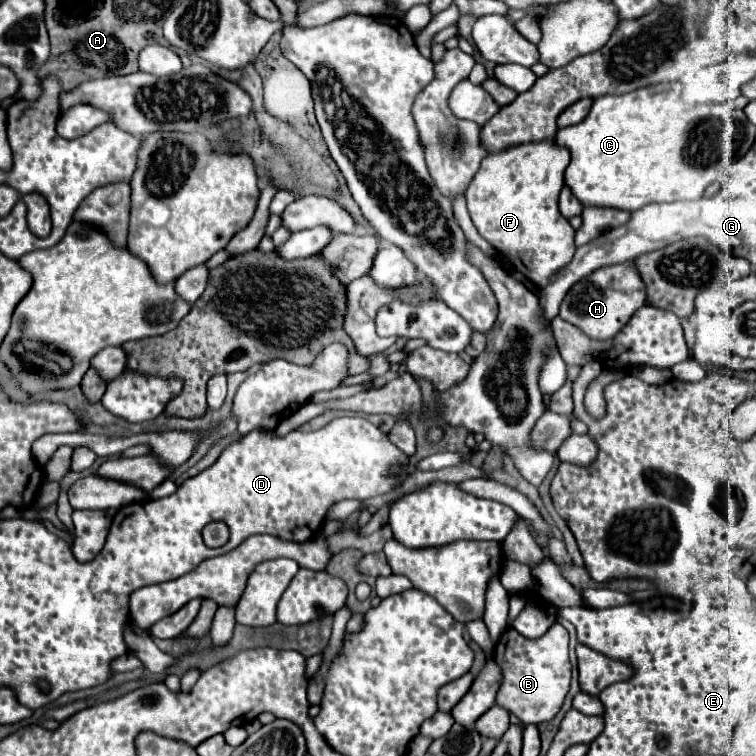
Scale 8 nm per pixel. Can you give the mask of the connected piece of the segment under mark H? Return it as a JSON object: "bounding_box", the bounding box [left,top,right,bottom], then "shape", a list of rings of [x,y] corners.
{"bounding_box":[560,264,646,340],"shape":[[[616,264],[592,272],[574,284],[560,304],[560,318],[580,328],[588,338],[612,340],[630,320],[630,316],[646,304],[646,288],[632,264]]]}

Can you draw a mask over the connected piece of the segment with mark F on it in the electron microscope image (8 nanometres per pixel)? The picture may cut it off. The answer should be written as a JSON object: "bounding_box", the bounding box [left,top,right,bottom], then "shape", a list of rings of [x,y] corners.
{"bounding_box":[466,140,576,288],"shape":[[[554,140],[518,144],[518,146],[486,156],[480,164],[476,178],[466,190],[468,212],[478,234],[486,242],[490,242],[494,250],[506,254],[516,272],[524,274],[530,282],[534,282],[540,288],[548,284],[554,272],[558,272],[572,260],[574,250],[576,250],[574,228],[568,224],[566,218],[560,216],[560,210],[558,210],[558,196],[564,186],[564,170],[568,162],[570,162],[568,148],[558,146]]]}

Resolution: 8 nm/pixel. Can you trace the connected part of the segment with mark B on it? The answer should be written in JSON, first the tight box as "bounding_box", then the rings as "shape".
{"bounding_box":[494,621,570,724],"shape":[[[558,621],[536,640],[522,638],[514,630],[504,630],[494,648],[494,660],[504,674],[504,682],[496,698],[498,706],[512,712],[524,724],[542,724],[558,714],[570,688],[568,632]]]}

